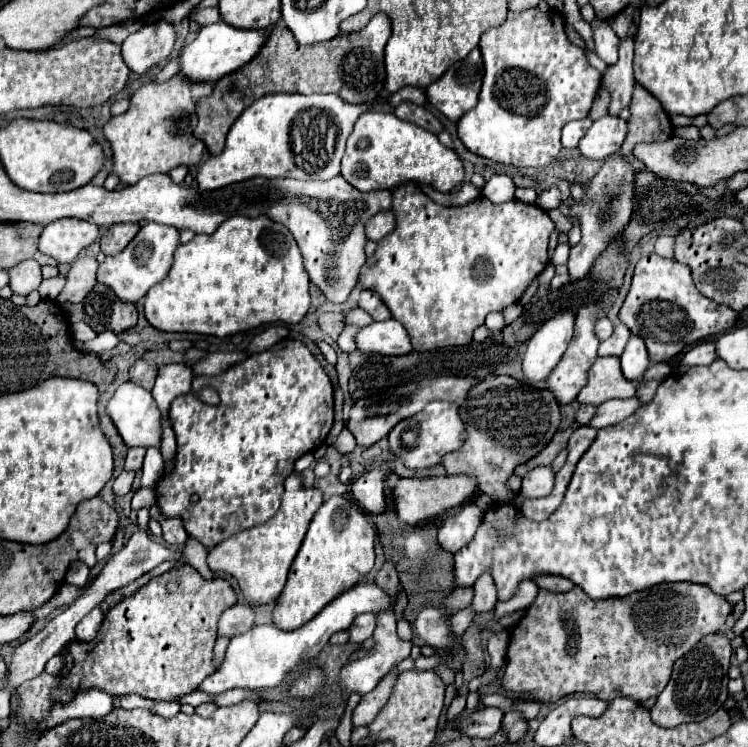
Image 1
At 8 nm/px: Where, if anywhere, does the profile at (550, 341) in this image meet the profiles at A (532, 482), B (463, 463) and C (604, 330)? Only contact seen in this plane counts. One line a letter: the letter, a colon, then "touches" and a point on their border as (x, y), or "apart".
A: apart
B: touches (534, 383)
C: apart

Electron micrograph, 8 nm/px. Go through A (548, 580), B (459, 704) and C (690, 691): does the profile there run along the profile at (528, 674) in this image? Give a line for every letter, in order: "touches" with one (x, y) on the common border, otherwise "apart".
A: touches (557, 591)
B: apart
C: touches (680, 657)

